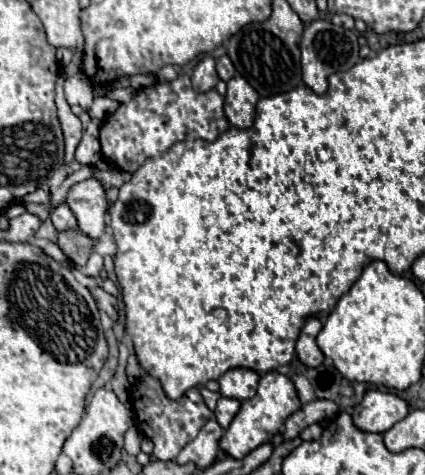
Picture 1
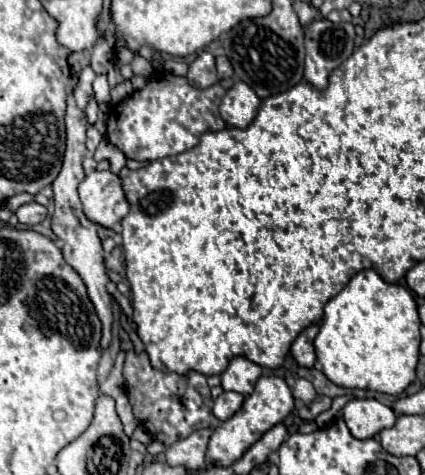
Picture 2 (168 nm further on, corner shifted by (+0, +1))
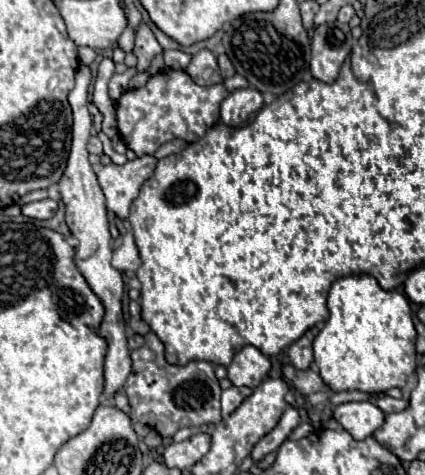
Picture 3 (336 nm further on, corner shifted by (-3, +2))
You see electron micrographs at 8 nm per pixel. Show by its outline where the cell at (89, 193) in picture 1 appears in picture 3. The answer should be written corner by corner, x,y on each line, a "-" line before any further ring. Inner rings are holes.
142,156
132,162
126,162
124,166
108,164
98,168
96,176
106,198
106,208
114,212
118,218
126,220
142,182
152,176
154,166
154,156

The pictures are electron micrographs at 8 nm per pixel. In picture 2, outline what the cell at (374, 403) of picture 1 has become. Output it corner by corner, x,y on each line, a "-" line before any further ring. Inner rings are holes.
355,399
343,407
343,419
355,439
371,439
381,429
393,427
397,415
377,399

